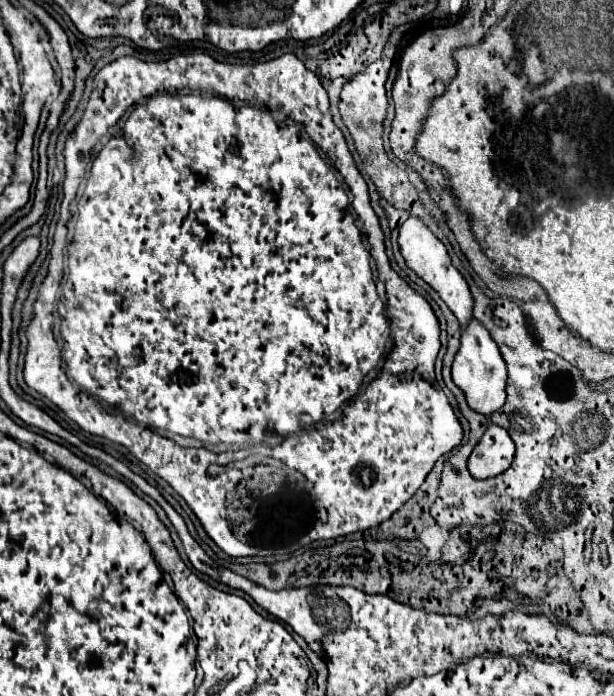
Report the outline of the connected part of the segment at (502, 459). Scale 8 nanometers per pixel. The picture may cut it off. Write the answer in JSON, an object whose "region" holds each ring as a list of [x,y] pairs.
{"region":[[[488,423],[486,433],[482,435],[468,459],[468,469],[476,479],[488,479],[506,471],[512,459],[514,443],[510,435],[500,425]]]}

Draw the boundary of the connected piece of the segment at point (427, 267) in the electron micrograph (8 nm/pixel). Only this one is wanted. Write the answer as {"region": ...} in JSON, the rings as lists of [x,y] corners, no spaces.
{"region":[[[408,217],[404,221],[404,225],[400,227],[398,243],[400,243],[402,257],[406,259],[406,265],[440,293],[440,297],[446,301],[446,305],[452,309],[452,313],[460,321],[460,327],[466,327],[466,323],[472,319],[472,295],[470,295],[468,283],[458,273],[458,269],[452,265],[446,245],[422,221],[418,221],[418,217]]]}

